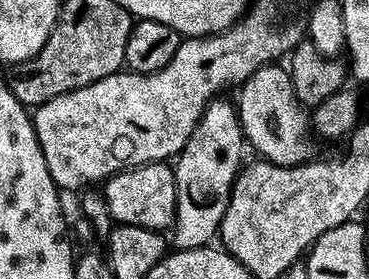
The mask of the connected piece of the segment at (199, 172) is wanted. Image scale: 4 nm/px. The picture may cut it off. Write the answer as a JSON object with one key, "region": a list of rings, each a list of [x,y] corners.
{"region":[[[220,100],[209,101],[184,150],[174,161],[176,219],[170,226],[170,241],[176,249],[203,249],[217,240],[236,177],[246,161],[246,142],[237,106]]]}

